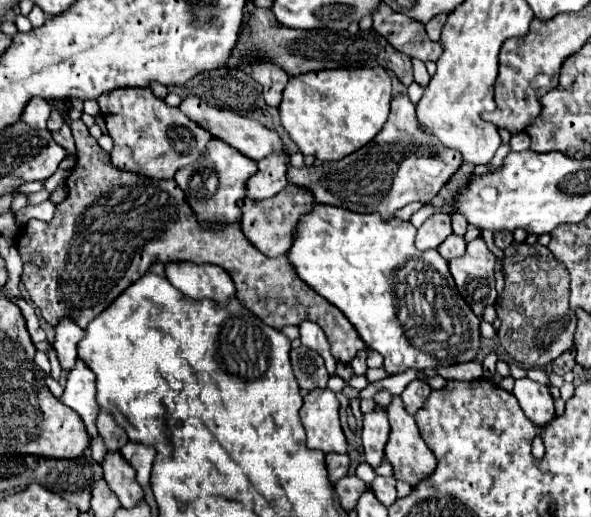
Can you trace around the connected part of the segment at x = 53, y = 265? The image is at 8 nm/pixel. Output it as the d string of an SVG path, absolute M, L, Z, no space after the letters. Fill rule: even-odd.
M72 121L70 125L78 155L78 163L68 179L70 193L58 203L52 221L30 219L16 237L16 247L24 261L20 279L32 303L52 327L56 327L60 319L72 317L72 321L86 329L94 317L128 285L148 273L154 263L192 261L196 265L212 263L226 269L234 281L238 301L274 329L298 325L306 319L318 323L338 363L350 363L354 355L366 347L348 319L296 277L286 255L276 259L262 255L242 235L238 223L220 231L200 229L176 181L152 181L116 169L110 163L110 155L100 149L82 121ZM34 257L40 257L44 267L36 267L32 263ZM268 299L272 309L266 309Z

